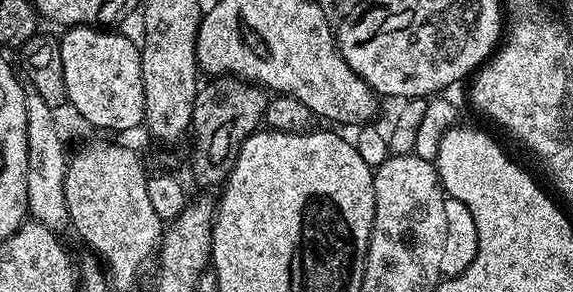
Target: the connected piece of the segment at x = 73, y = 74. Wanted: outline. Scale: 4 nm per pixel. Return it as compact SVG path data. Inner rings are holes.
M74 26L60 35L68 105L101 130L133 130L145 120L141 52L136 41L108 29Z

